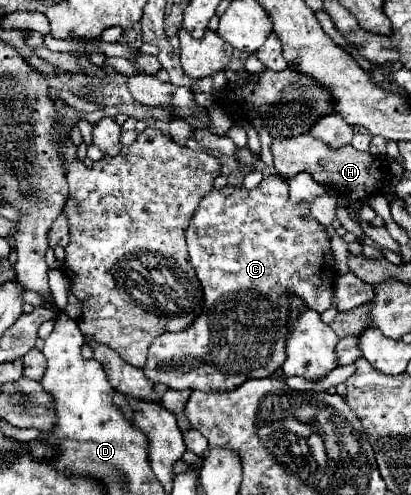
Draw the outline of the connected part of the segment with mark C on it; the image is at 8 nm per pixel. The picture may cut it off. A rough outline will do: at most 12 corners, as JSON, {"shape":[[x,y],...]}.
{"shape":[[289,185],[213,189],[189,227],[205,309],[143,373],[221,391],[285,363],[289,293],[337,275]]}

